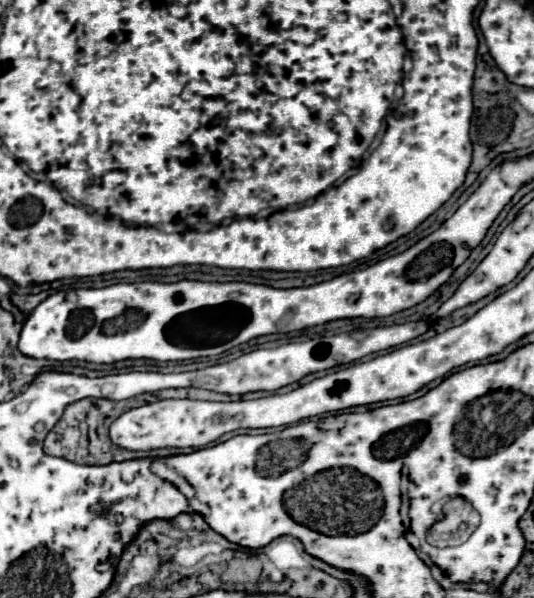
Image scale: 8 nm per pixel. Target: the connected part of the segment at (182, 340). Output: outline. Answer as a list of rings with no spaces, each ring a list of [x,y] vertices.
[[[494,168],[478,190],[432,234],[402,254],[390,256],[364,270],[336,276],[308,288],[276,290],[246,282],[194,282],[176,284],[138,282],[108,288],[68,288],[48,296],[28,316],[18,348],[30,358],[86,360],[114,364],[126,358],[148,358],[158,362],[219,357],[222,352],[250,338],[302,328],[345,318],[380,318],[424,302],[440,288],[454,270],[482,242],[500,210],[518,188],[508,186]]]

